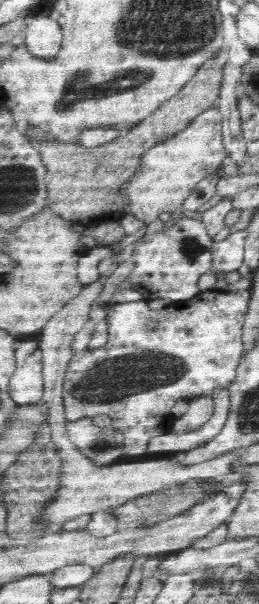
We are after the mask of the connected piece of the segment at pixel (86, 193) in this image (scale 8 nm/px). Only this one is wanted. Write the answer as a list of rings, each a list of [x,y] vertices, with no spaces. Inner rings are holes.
[[[221,50],[215,58],[210,58],[209,62],[205,62],[203,66],[199,67],[199,72],[185,83],[185,86],[171,97],[171,100],[165,101],[165,104],[155,112],[151,114],[149,118],[142,120],[135,128],[129,129],[127,134],[123,134],[113,140],[113,142],[107,142],[107,144],[101,144],[101,146],[95,146],[95,148],[87,148],[77,143],[65,143],[59,141],[43,141],[43,139],[31,139],[29,135],[26,137],[30,140],[31,144],[35,144],[35,148],[39,150],[41,158],[45,168],[47,169],[47,190],[48,190],[48,207],[55,214],[63,217],[64,219],[73,221],[74,223],[84,226],[94,226],[98,223],[115,220],[118,222],[126,214],[130,214],[129,207],[127,207],[127,200],[123,195],[119,194],[119,190],[123,188],[125,182],[129,182],[135,172],[139,170],[141,165],[141,156],[151,150],[153,146],[151,144],[159,144],[159,142],[165,142],[167,138],[175,136],[179,130],[187,128],[193,118],[197,118],[201,112],[209,110],[209,108],[215,106],[215,102],[218,100],[218,94],[220,93],[221,77],[223,72],[223,66],[227,62],[229,55],[227,50]]]

